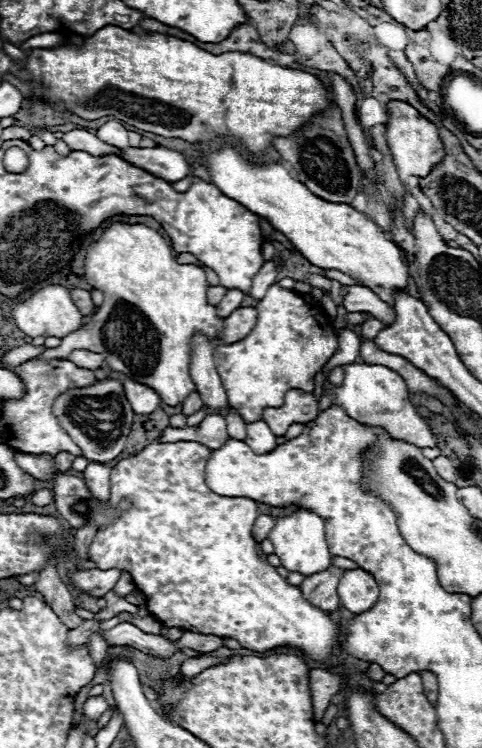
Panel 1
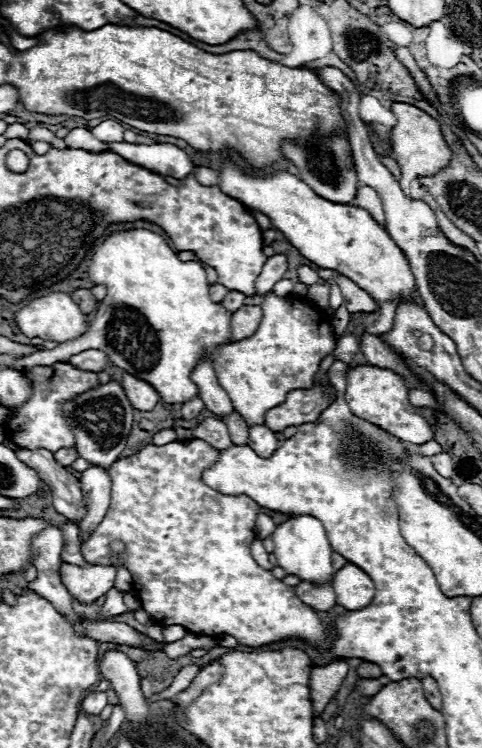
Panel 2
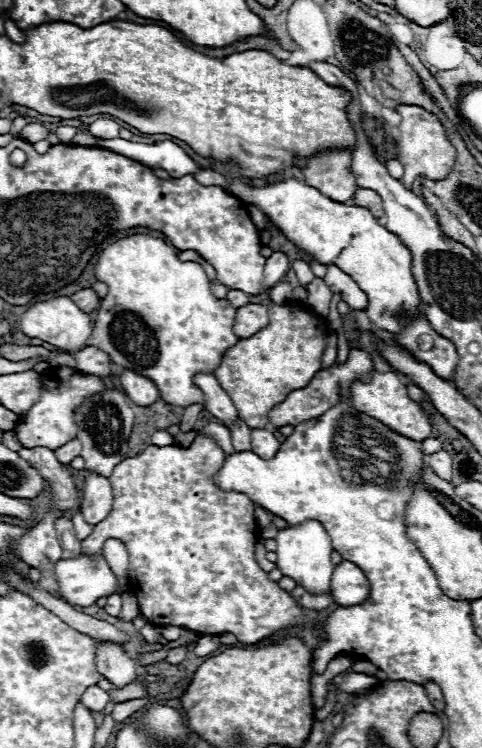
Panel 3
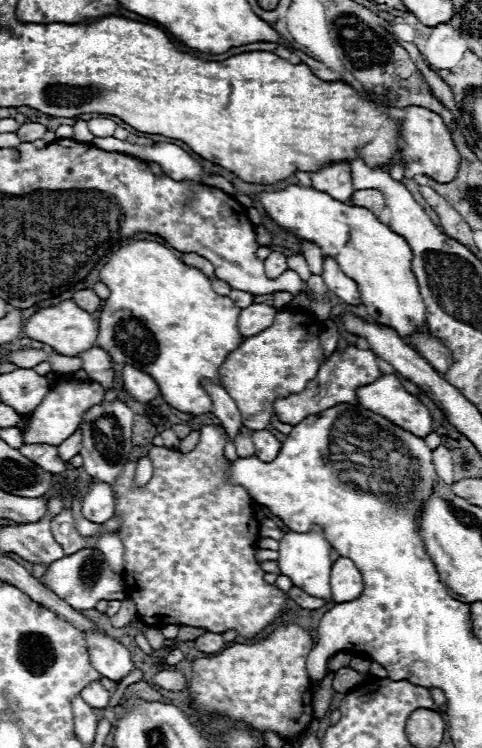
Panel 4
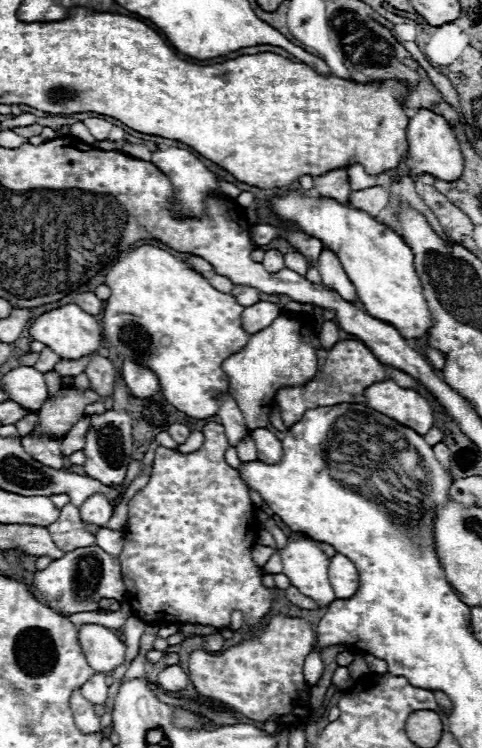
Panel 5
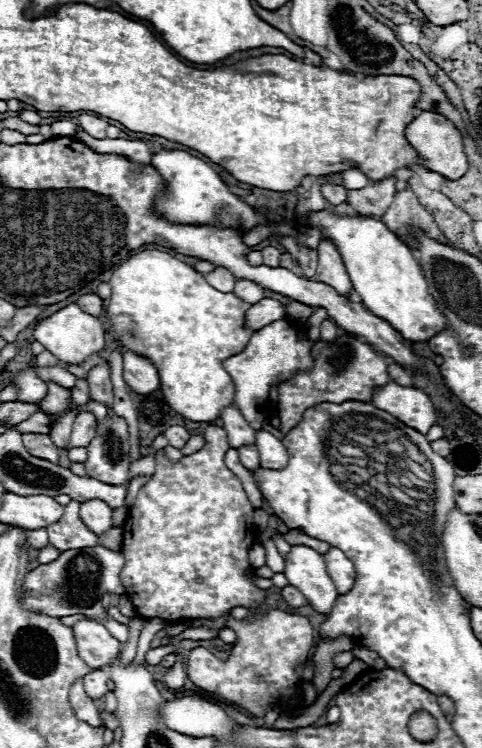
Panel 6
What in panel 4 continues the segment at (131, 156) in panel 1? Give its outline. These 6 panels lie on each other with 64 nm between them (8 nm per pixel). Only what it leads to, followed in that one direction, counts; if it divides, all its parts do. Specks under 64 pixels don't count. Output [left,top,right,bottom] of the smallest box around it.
[92,138,206,184]

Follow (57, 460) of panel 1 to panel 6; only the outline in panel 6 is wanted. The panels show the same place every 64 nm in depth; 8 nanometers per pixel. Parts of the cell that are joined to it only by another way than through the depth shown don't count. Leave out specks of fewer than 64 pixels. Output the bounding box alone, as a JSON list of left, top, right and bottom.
[66,412,96,450]

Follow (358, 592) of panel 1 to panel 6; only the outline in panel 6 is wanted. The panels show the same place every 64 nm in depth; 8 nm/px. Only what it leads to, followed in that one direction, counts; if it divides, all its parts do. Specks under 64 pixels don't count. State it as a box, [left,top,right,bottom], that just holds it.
[324,548,356,594]

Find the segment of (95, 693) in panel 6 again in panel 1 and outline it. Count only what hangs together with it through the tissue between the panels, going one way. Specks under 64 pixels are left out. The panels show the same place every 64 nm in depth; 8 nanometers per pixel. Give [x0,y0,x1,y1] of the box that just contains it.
[84,696,108,720]

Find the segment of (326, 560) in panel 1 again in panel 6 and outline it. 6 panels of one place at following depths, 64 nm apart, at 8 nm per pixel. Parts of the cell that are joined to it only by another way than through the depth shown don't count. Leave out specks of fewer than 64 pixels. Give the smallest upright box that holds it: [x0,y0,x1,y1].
[284,546,338,614]

